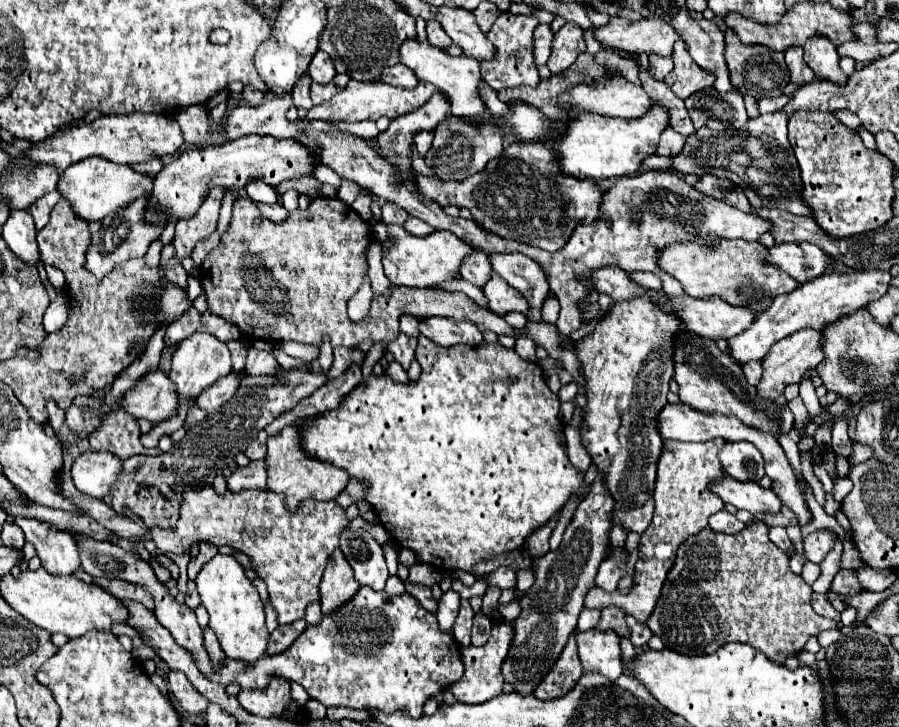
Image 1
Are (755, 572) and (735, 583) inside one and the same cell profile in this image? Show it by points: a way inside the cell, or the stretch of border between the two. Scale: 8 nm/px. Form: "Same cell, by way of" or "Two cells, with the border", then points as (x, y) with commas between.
Same cell, by way of (745, 576)

